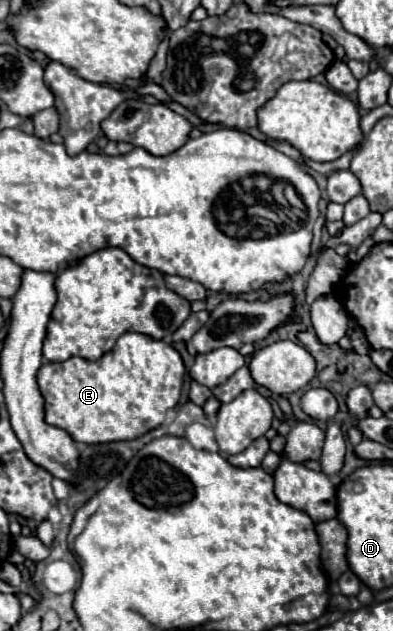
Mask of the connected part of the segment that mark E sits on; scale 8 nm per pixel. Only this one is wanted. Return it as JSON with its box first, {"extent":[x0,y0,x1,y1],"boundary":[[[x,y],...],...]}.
{"extent":[37,333,185,445],"boundary":[[[123,333],[115,347],[97,361],[83,357],[71,357],[63,363],[43,363],[37,373],[39,391],[45,399],[45,421],[49,425],[65,429],[75,441],[87,445],[137,439],[147,431],[159,427],[165,421],[169,409],[173,409],[181,395],[185,367],[181,355],[165,341],[155,341],[143,333]]]}

